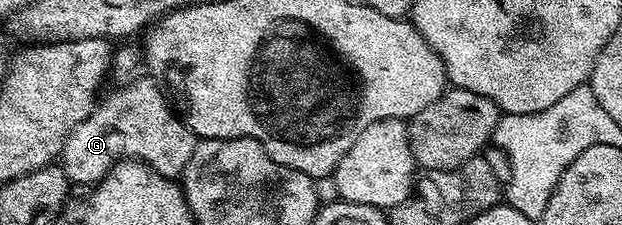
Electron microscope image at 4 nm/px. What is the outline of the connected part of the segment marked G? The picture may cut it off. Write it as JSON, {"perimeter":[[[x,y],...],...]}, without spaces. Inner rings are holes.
{"perimeter":[[[153,77],[127,81],[115,94],[95,105],[94,111],[66,137],[60,165],[71,183],[89,187],[102,181],[113,166],[123,160],[144,162],[160,176],[181,179],[196,145],[196,135],[181,117],[170,111],[162,90]]]}

